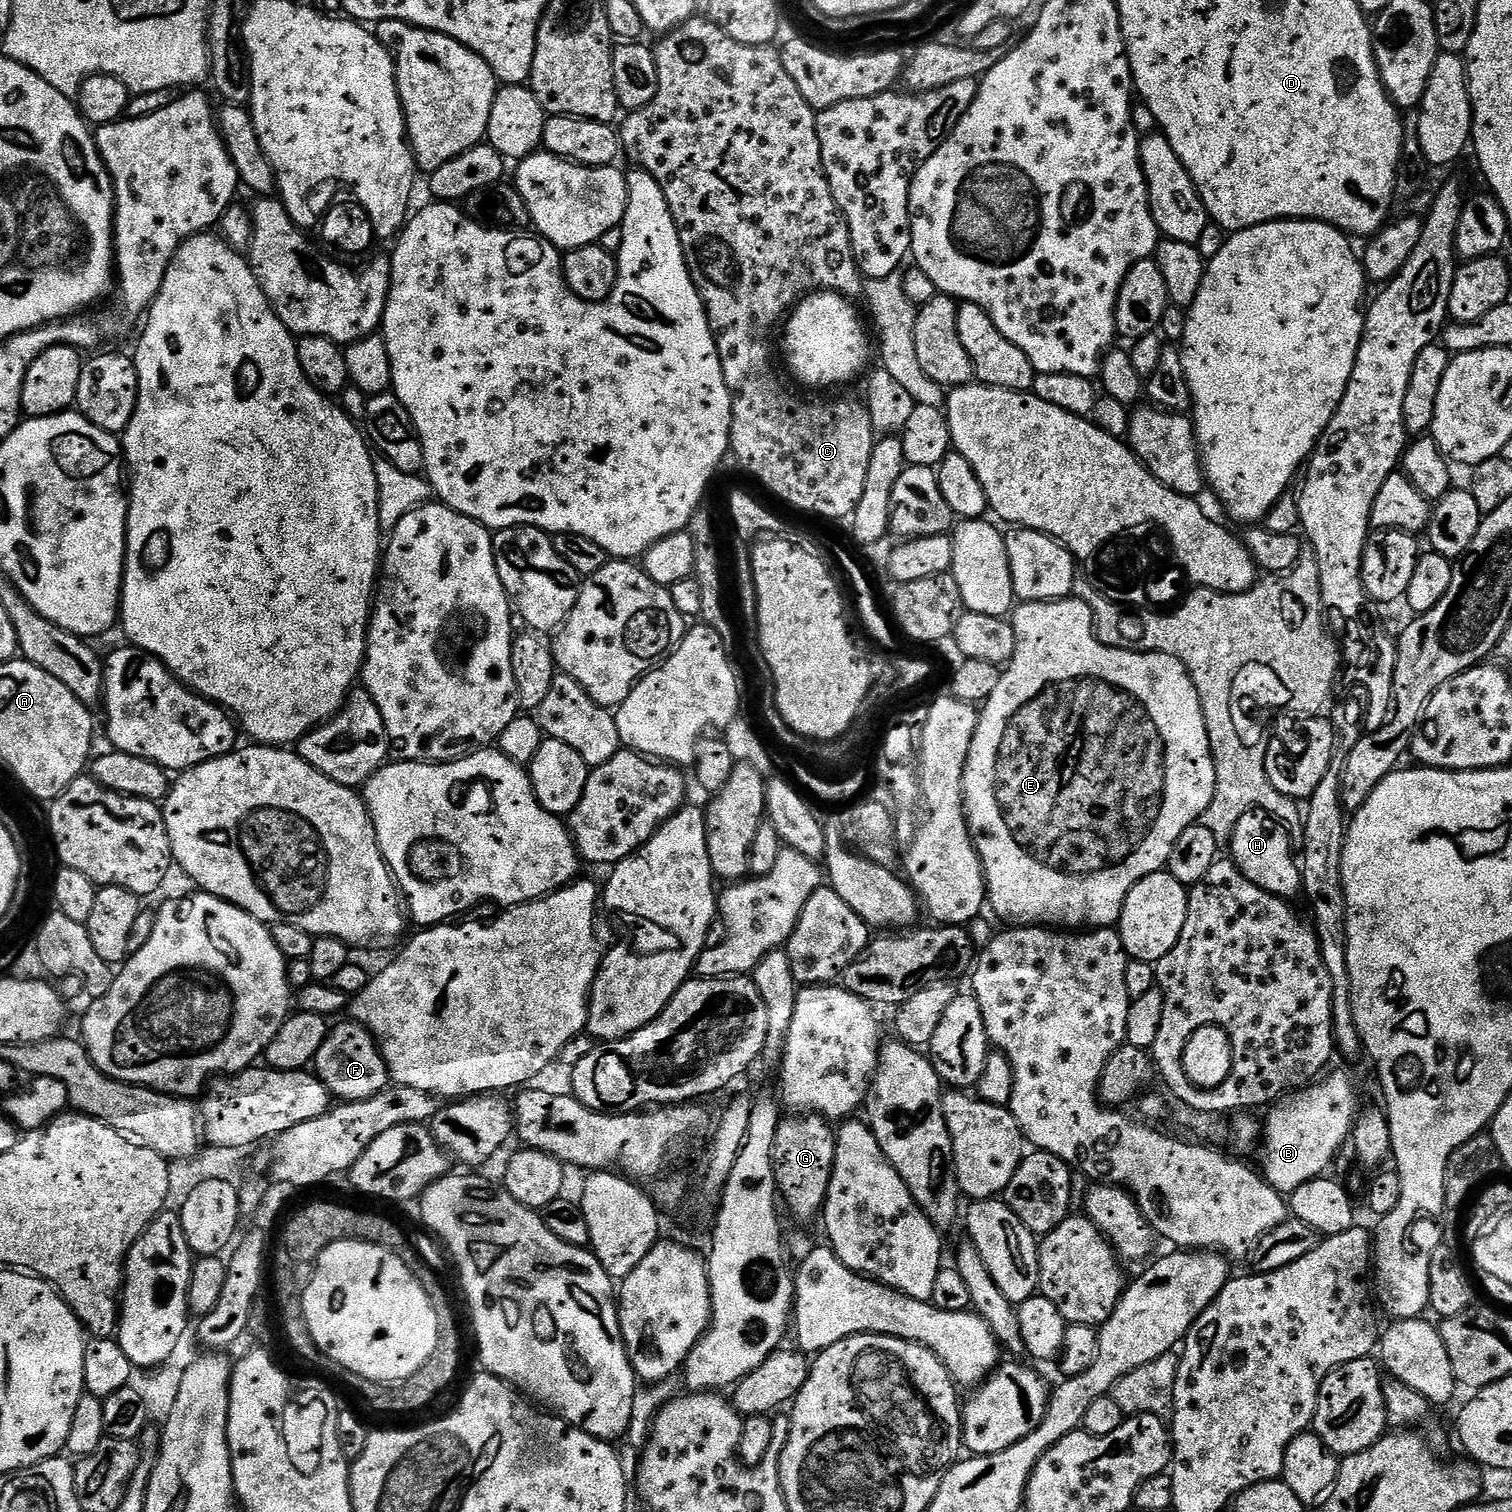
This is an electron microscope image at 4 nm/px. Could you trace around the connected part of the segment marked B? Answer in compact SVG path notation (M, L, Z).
M1344 1072L1327 1076L1281 1096L1267 1109L1268 1121L1262 1124L1262 1175L1281 1194L1291 1194L1298 1186L1323 1177L1340 1147L1349 1143L1358 1115L1356 1088Z

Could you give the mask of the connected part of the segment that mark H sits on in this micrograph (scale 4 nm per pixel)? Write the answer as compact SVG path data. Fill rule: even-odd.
M1254 808L1242 814L1237 825L1233 828L1230 841L1230 859L1236 869L1243 874L1254 886L1266 890L1275 896L1281 896L1289 902L1295 901L1295 896L1301 895L1303 878L1301 865L1294 855L1294 849L1288 831L1280 821L1274 819L1266 810Z

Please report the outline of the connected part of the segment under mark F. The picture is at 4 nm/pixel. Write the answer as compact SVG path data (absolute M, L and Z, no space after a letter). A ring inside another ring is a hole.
M347 1022L329 1031L314 1061L314 1074L328 1087L337 1101L369 1100L389 1087L390 1077L386 1062L380 1056L376 1039L363 1024Z

